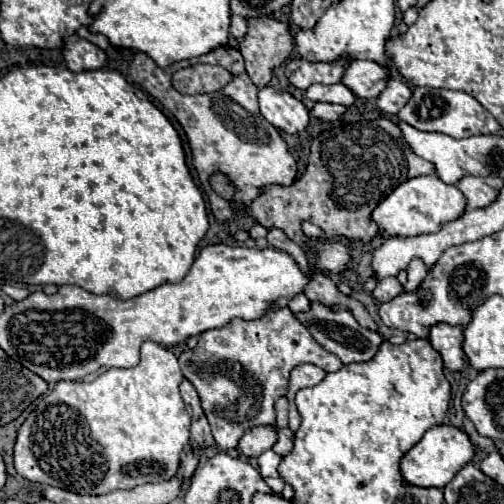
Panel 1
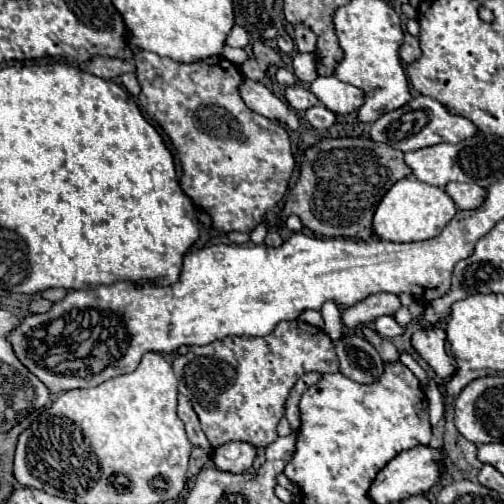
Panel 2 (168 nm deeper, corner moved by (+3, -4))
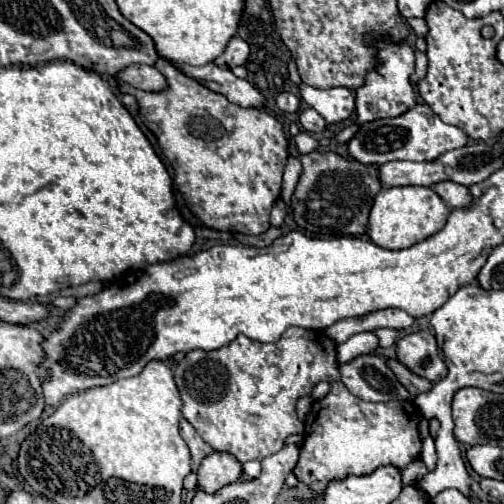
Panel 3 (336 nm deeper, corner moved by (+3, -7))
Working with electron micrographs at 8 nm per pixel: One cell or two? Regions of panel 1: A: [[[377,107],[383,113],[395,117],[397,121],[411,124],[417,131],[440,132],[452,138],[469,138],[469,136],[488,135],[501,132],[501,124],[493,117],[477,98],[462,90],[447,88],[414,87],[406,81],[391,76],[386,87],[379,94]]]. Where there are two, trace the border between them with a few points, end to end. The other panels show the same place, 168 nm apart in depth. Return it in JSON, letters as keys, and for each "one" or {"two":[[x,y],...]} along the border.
{"A":{"two":[[413,88],[410,97],[395,116]]}}

